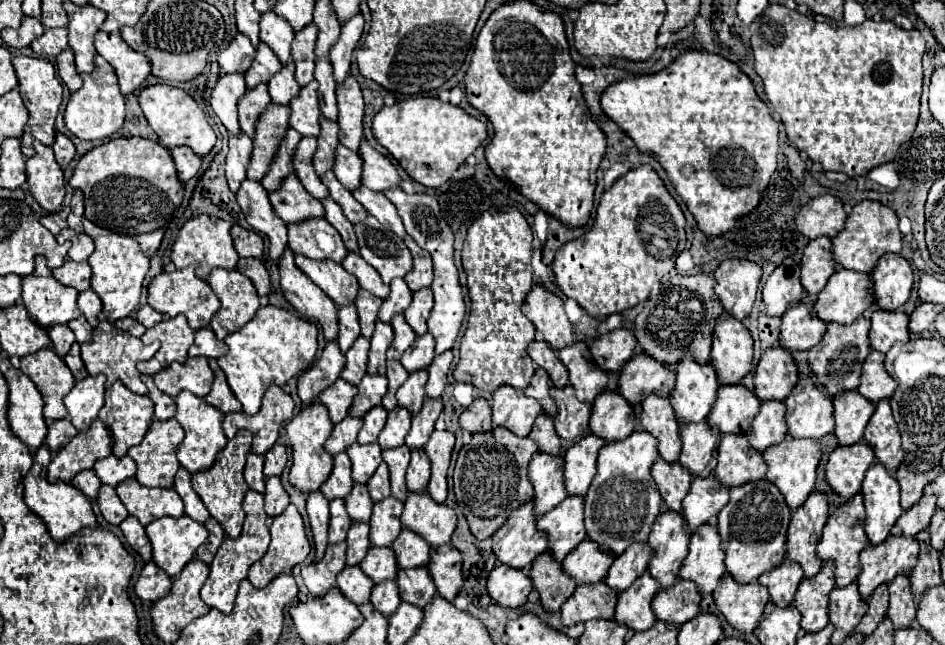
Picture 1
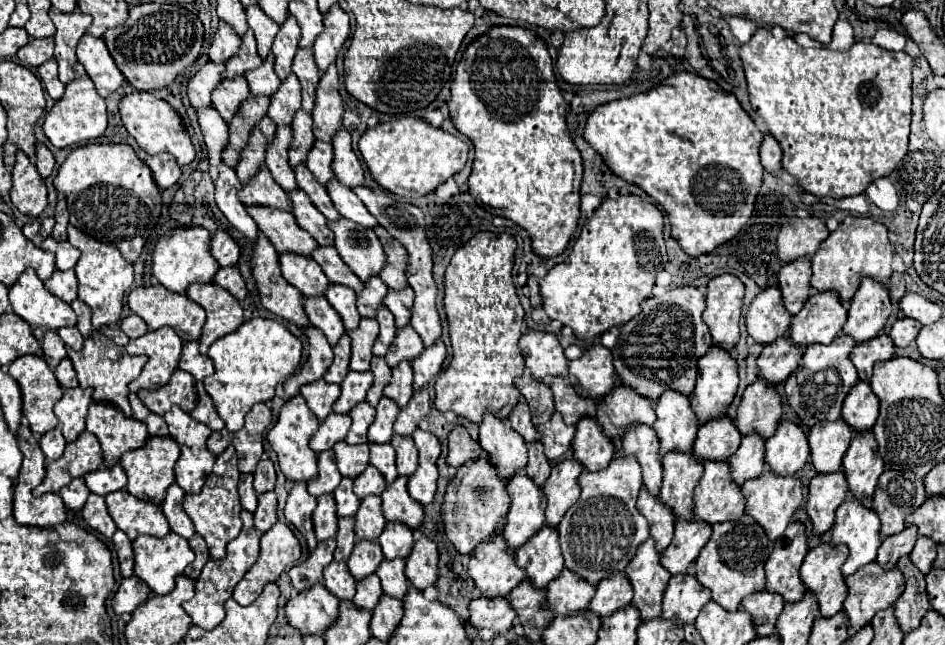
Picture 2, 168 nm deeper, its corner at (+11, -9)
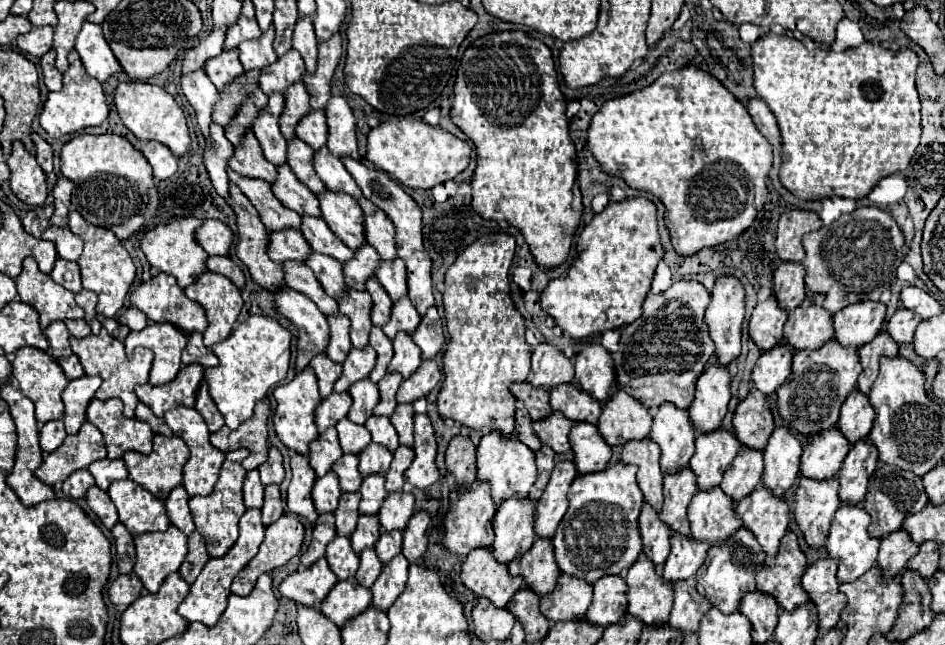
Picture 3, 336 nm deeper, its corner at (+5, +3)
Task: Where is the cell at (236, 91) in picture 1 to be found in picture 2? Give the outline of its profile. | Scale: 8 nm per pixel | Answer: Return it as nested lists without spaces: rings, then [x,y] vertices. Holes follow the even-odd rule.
[[[207,63],[191,77],[187,95],[189,95],[189,101],[195,109],[213,107],[211,95],[223,83],[223,71],[225,71],[225,65]]]

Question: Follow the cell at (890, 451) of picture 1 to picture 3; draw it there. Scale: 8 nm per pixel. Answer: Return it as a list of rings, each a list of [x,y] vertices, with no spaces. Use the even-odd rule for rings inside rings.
[[[859,441],[847,453],[843,467],[837,473],[839,481],[839,499],[849,505],[863,501],[867,491],[867,481],[877,465],[877,449],[871,441]]]

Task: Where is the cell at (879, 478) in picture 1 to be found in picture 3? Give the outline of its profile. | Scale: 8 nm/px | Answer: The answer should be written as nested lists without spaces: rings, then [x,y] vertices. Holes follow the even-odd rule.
[[[841,505],[837,513],[833,515],[831,529],[827,535],[827,555],[831,559],[837,559],[837,579],[839,583],[849,583],[859,579],[863,573],[867,573],[871,567],[875,567],[877,551],[879,551],[879,539],[867,537],[867,525],[871,523],[871,517],[859,507],[859,505]]]

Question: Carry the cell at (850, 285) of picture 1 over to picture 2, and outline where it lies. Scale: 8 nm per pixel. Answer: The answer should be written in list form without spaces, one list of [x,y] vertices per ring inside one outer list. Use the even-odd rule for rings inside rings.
[[[819,291],[807,299],[803,309],[791,319],[791,341],[795,345],[829,345],[843,329],[847,309],[837,291]]]

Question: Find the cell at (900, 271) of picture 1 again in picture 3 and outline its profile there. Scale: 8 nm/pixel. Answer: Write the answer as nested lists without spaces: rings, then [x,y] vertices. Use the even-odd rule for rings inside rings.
[[[865,301],[859,305],[847,305],[833,315],[833,329],[835,341],[843,347],[863,347],[865,343],[873,341],[875,335],[881,331],[885,321],[885,305]]]

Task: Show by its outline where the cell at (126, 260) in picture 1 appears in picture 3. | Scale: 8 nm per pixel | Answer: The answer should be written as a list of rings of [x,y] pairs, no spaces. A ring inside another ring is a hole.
[[[77,211],[69,213],[69,229],[71,233],[79,235],[83,239],[83,253],[79,257],[79,269],[81,269],[81,279],[83,279],[83,289],[89,289],[97,293],[99,303],[97,303],[97,313],[103,313],[105,317],[115,317],[115,313],[123,307],[125,295],[135,279],[135,265],[127,253],[127,249],[121,245],[121,241],[111,233],[111,229],[105,227],[95,227],[87,223]]]

